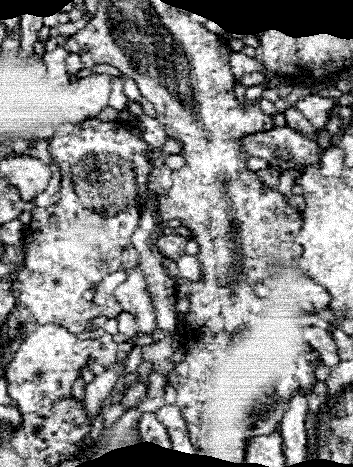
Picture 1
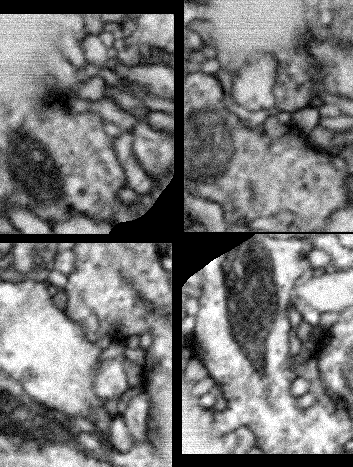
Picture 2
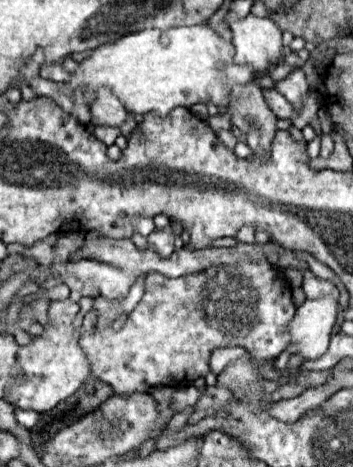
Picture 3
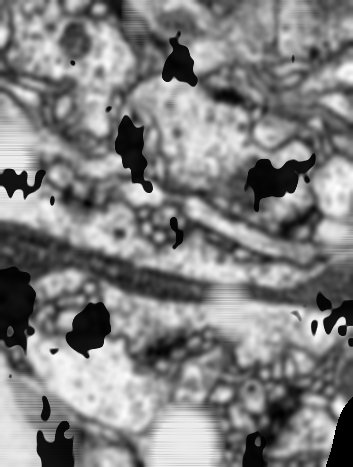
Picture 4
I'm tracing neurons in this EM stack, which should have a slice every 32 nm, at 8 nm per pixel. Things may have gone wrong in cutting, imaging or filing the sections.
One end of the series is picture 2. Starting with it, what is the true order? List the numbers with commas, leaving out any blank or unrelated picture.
2, 1, 3, 4

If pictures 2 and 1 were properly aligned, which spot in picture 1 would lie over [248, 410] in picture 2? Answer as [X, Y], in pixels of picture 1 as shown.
[228, 127]

